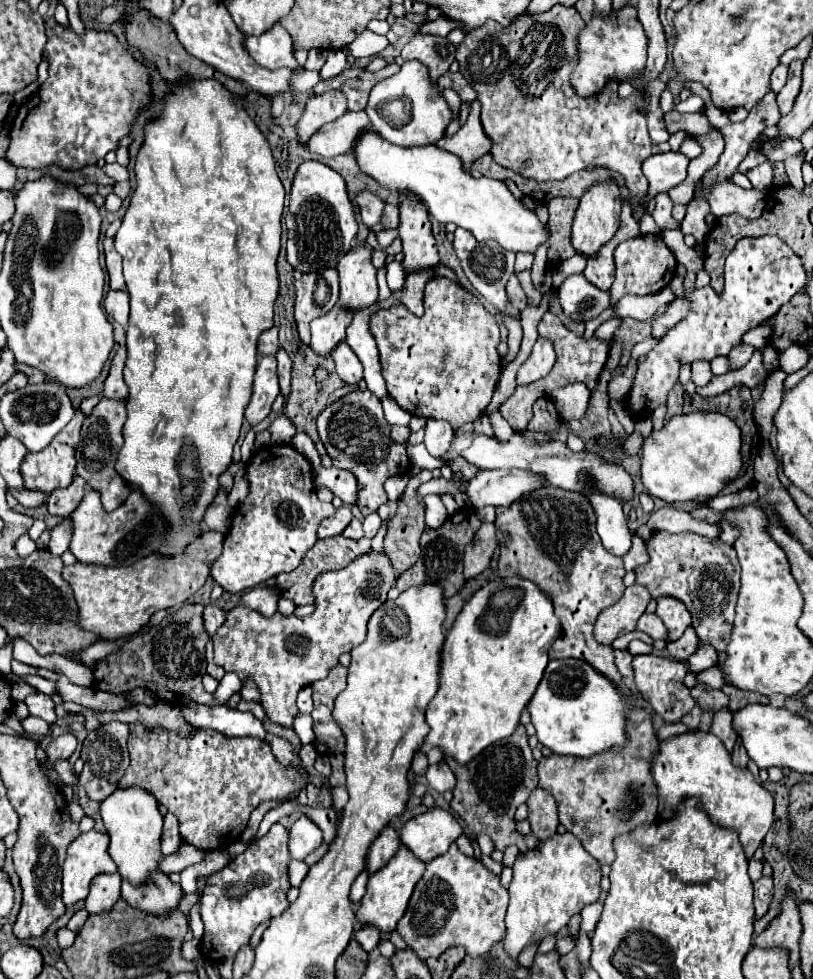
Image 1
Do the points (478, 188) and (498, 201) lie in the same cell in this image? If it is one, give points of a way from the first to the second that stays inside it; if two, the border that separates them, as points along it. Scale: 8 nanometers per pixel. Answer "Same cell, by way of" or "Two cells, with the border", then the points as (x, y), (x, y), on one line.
Same cell, by way of (489, 198)

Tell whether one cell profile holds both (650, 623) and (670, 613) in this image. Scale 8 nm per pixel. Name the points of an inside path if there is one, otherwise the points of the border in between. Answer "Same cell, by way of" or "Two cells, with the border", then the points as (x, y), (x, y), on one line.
Two cells, with the border (655, 613), (658, 616), (660, 616), (660, 618), (664, 621), (664, 624), (667, 624), (669, 630), (669, 641)

